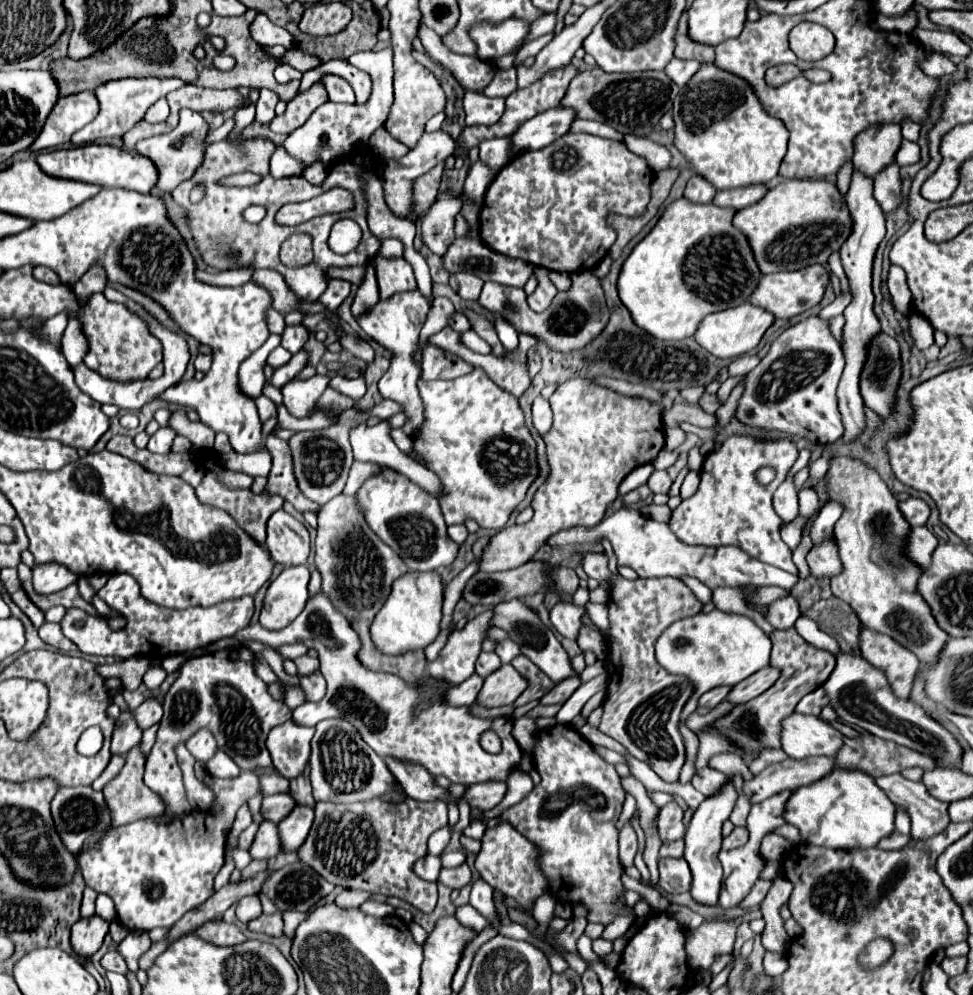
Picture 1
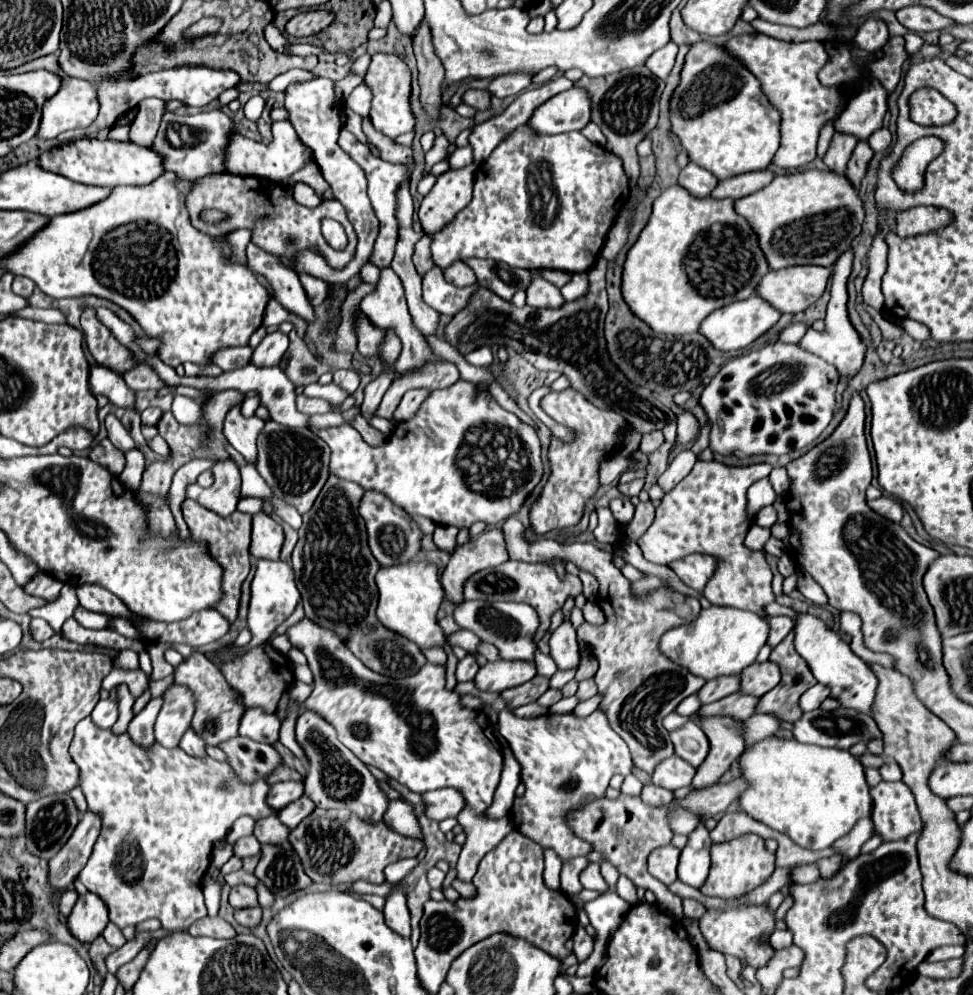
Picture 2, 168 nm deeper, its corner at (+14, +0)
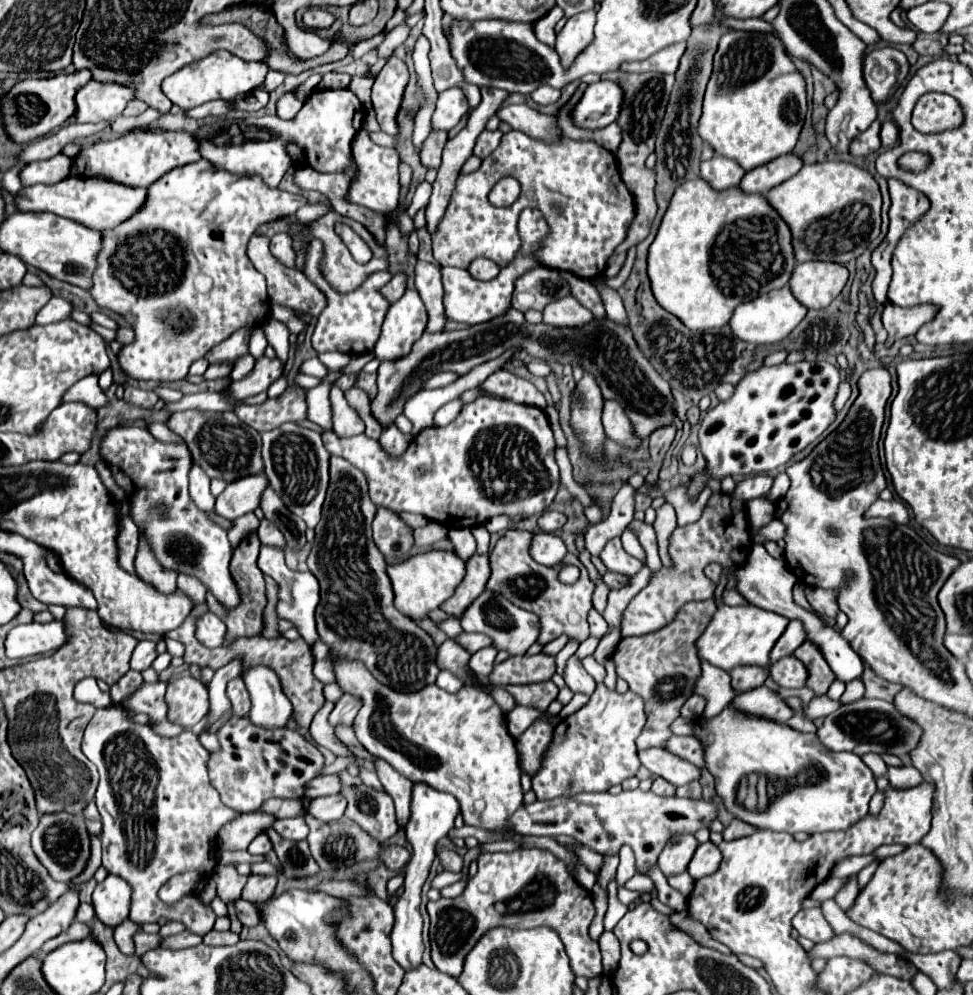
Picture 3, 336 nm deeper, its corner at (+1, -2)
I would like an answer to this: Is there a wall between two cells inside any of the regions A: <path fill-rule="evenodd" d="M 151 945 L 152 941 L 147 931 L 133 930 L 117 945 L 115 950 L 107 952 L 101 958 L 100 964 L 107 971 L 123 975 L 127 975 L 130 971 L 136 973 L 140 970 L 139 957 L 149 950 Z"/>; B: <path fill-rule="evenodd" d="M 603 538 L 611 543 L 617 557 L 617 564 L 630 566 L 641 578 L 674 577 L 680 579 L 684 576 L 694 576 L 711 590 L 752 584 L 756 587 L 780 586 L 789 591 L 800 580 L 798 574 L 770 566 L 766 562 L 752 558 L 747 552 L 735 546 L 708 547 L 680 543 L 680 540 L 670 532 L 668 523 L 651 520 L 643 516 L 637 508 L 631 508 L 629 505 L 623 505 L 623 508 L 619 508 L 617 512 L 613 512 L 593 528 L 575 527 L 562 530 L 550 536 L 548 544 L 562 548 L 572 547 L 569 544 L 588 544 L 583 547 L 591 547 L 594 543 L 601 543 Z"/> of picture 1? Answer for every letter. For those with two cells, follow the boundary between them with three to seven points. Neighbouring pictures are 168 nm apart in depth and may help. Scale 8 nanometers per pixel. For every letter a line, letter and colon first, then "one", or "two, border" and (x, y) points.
A: two, border (115, 949), (123, 956), (130, 970)
B: one

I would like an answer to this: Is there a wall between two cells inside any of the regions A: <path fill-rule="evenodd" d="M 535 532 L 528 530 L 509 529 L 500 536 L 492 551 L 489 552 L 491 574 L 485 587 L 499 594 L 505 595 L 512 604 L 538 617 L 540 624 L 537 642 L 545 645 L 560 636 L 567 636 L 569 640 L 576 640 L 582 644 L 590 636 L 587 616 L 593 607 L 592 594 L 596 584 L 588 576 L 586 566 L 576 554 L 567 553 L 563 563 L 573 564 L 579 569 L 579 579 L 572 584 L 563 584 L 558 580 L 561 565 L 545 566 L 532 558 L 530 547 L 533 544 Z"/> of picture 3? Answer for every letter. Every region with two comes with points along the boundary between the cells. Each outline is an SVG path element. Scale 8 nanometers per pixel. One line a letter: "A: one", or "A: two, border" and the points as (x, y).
A: one

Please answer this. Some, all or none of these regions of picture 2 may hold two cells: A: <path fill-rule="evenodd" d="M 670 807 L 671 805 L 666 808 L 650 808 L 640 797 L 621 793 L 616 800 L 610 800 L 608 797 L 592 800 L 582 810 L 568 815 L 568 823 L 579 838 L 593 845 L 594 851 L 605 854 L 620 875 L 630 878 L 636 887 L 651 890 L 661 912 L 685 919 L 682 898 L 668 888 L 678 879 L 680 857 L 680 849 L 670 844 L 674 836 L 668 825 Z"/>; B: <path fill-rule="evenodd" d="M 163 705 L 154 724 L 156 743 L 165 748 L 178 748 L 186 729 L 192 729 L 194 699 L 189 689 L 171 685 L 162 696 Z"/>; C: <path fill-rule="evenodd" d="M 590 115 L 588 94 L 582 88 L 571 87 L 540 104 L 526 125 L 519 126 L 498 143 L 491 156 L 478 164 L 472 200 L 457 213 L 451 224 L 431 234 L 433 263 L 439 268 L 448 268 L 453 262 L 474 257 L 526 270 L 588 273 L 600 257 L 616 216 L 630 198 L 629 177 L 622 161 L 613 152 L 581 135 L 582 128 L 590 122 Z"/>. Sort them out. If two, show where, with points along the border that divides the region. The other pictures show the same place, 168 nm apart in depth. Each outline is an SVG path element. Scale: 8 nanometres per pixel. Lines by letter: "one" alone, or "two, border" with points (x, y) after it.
A: two, border (669, 842), (667, 845), (657, 847), (647, 857), (647, 870), (667, 887)
B: one
C: two, border (526, 124), (531, 130), (539, 134), (553, 134), (572, 130), (579, 131)

